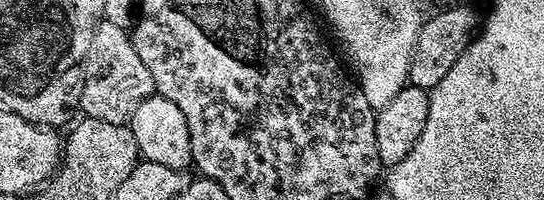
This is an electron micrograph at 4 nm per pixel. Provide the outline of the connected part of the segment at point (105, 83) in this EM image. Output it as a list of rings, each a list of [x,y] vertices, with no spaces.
[[[111,29],[104,32],[104,35],[102,32],[98,36],[97,42],[91,48],[89,66],[83,76],[83,96],[79,98],[79,107],[87,114],[84,116],[88,120],[121,127],[146,99],[152,98],[155,86],[153,77],[149,77],[149,69],[145,69],[134,47],[115,47],[116,32]]]

